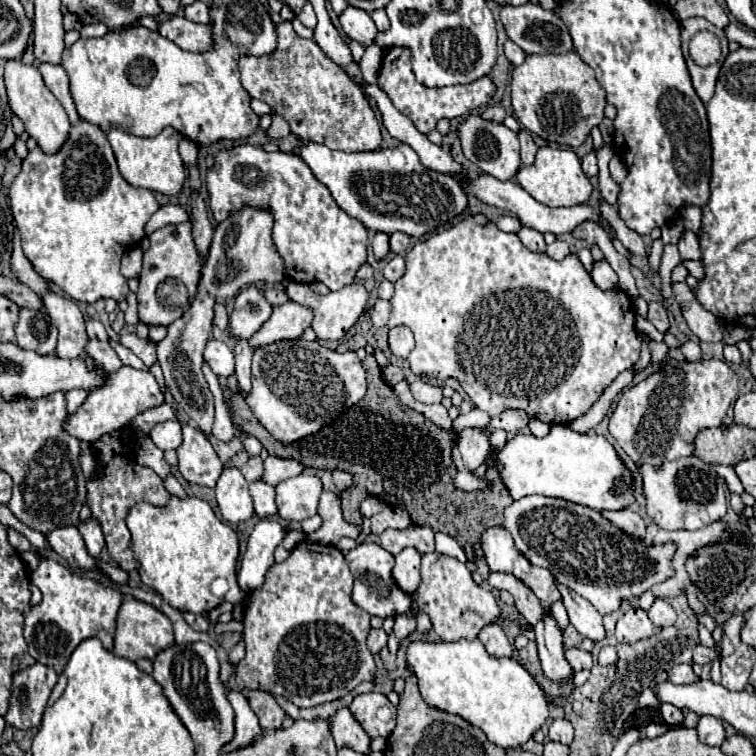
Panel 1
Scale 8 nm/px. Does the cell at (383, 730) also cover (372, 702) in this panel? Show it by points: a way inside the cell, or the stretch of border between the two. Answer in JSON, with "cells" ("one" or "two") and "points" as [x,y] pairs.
{"cells":"one","points":[[374,723]]}

